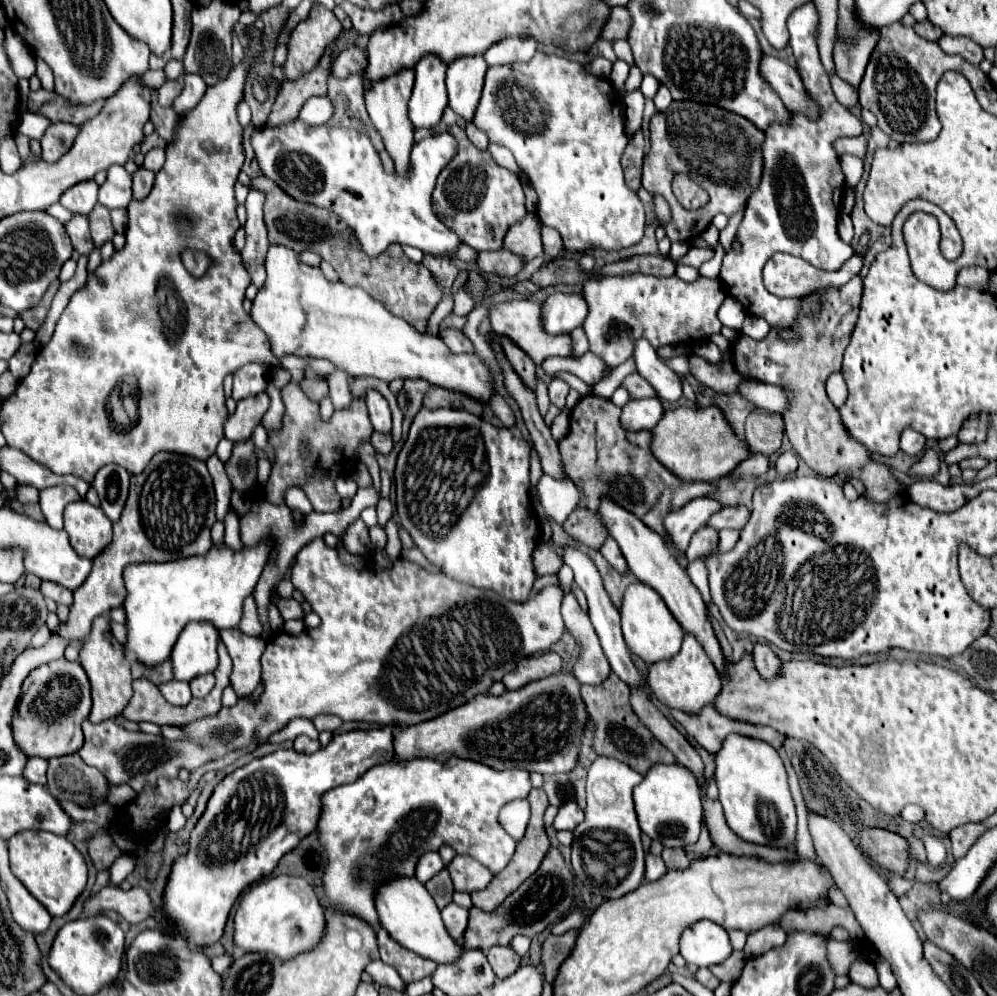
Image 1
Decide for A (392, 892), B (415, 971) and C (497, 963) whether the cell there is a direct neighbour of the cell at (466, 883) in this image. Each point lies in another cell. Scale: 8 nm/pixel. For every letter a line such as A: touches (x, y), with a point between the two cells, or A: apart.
A: apart
B: apart
C: apart

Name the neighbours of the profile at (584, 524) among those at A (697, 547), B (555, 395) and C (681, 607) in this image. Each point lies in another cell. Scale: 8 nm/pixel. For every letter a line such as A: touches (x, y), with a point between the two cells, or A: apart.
A: apart
B: apart
C: touches (602, 522)

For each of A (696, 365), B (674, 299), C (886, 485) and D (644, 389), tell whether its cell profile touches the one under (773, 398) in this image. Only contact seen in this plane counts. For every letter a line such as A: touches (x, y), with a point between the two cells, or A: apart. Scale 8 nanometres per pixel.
A: touches (742, 385)
B: apart
C: touches (777, 385)
D: apart

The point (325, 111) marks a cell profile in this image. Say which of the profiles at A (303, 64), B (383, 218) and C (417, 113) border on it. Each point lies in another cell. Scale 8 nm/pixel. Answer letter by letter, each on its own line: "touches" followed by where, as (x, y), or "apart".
A: apart
B: touches (310, 126)
C: apart

